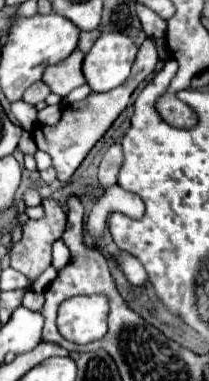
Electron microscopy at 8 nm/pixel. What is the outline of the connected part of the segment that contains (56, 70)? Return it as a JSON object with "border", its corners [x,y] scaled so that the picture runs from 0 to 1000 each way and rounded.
{"border":[[[364,129],[325,155],[258,165],[249,176],[220,176],[201,213],[249,234],[249,244],[316,255],[344,234],[411,218],[392,197],[392,155],[402,155],[402,139]]]}

